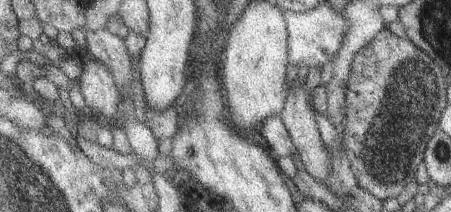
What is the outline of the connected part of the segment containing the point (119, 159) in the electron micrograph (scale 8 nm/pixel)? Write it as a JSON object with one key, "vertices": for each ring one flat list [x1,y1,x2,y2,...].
{"vertices":[[80,135,74,137,77,147,95,164,99,164,101,168,106,166,114,167,122,171,124,168,143,166,141,158,132,152,129,155,121,155,117,150,107,149,97,143,91,143,82,138]]}

